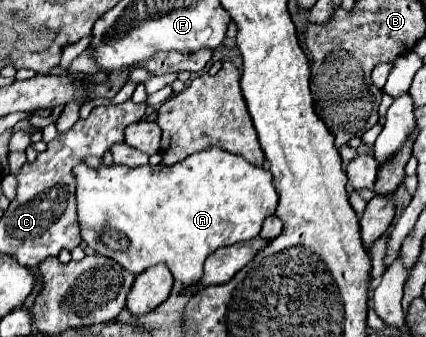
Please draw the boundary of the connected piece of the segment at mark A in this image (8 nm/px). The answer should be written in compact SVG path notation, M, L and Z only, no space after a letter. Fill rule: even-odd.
M209 147L201 153L187 157L171 167L125 167L125 165L99 165L87 167L79 163L73 169L77 183L77 219L81 239L99 255L111 257L127 271L139 275L151 265L167 263L177 287L191 287L203 275L203 263L215 249L233 245L245 239L253 239L261 231L265 217L277 209L277 191L271 183L269 169L255 167L239 155Z

